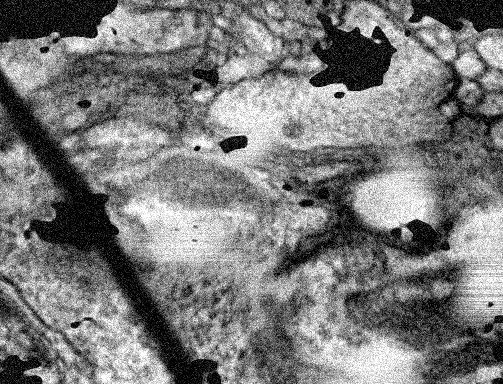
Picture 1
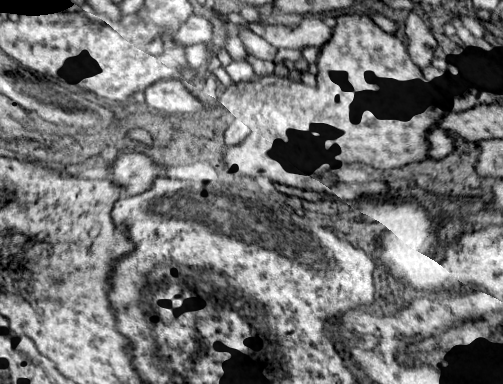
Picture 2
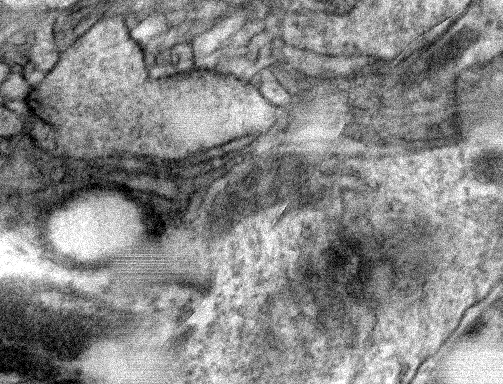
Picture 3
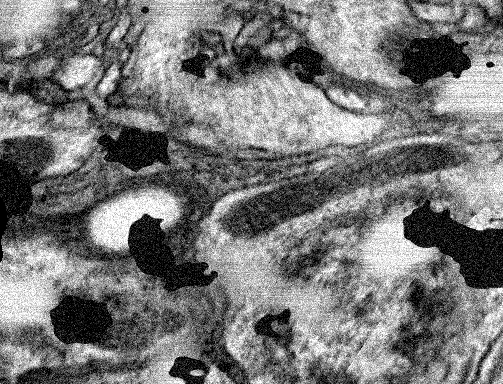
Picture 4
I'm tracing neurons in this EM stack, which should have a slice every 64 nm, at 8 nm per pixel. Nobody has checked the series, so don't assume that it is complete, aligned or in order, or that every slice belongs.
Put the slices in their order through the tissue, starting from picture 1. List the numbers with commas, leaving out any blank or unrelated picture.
1, 3, 2, 4

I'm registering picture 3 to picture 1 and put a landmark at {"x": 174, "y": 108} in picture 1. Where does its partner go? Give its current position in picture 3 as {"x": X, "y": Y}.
{"x": 298, "y": 108}

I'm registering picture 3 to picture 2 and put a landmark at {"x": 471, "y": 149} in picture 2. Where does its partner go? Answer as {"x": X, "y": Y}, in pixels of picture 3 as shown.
{"x": 16, "y": 144}

